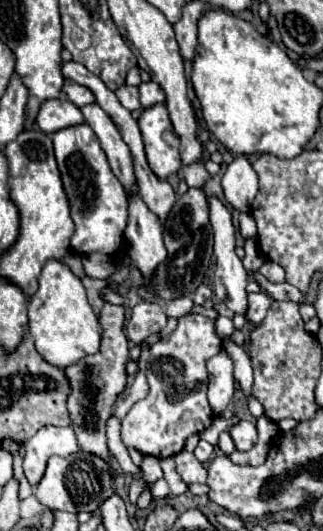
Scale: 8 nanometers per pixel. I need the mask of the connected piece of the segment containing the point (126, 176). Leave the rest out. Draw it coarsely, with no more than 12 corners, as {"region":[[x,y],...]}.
{"region":[[83,105],[109,165],[127,191],[135,189],[131,153],[111,117]]}

